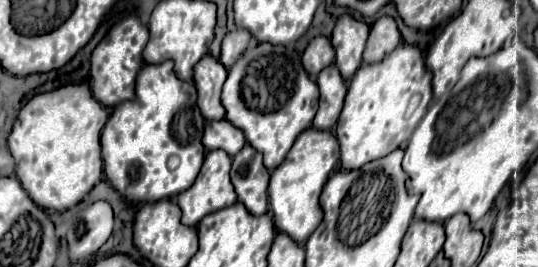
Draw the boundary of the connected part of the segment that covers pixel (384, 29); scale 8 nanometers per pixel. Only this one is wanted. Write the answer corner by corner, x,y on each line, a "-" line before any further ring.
381,16
373,22
367,38
367,46
363,52
363,62
371,64
377,60
383,60
393,48
397,48
401,40
401,34
397,30
397,24
391,16

